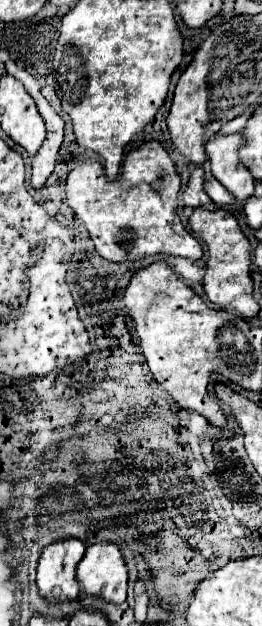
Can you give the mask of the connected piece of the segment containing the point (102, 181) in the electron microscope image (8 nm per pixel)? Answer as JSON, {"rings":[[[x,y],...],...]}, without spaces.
{"rings":[[[145,142],[141,148],[129,152],[123,162],[121,176],[115,182],[109,182],[105,170],[99,162],[81,162],[67,176],[67,204],[75,210],[75,214],[85,222],[95,250],[111,262],[135,262],[145,256],[169,254],[169,256],[185,256],[191,260],[203,258],[203,248],[197,238],[193,238],[177,216],[177,196],[181,190],[181,176],[175,170],[175,162],[167,154],[167,150],[159,142]]]}

